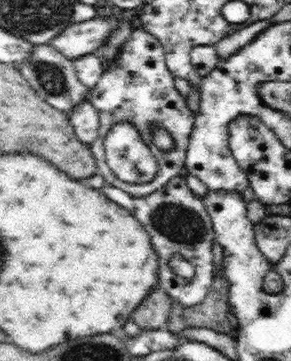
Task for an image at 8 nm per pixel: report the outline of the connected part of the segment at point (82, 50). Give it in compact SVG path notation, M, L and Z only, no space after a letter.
M95 18L66 27L57 37L49 41L49 46L67 59L89 55L99 49L108 39L115 22L111 18Z

